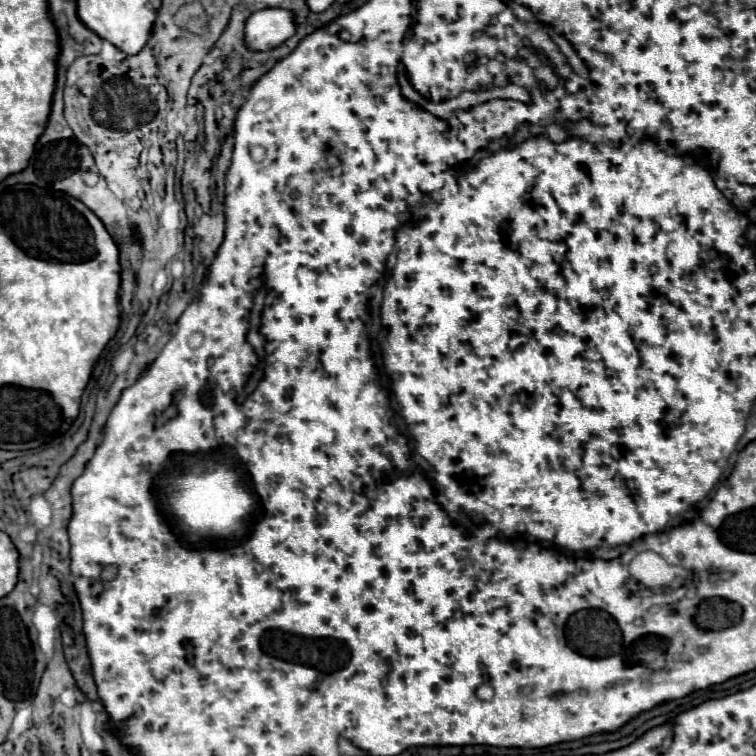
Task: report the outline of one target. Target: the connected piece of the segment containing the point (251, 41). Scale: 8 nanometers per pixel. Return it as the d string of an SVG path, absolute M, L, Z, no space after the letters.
M263 8L245 24L245 44L251 50L273 50L295 34L295 16L285 8Z

